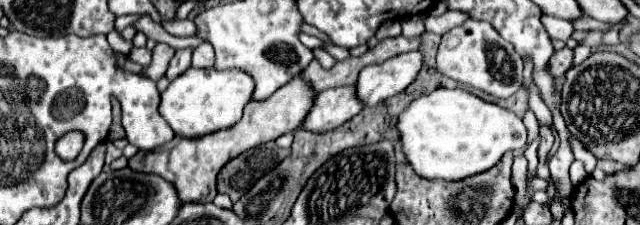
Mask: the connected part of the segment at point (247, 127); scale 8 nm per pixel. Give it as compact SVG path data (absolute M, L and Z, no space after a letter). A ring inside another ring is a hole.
M296 77L288 85L280 87L272 97L268 97L264 101L252 99L252 103L248 103L248 107L244 107L244 117L240 119L240 123L232 125L230 129L214 131L214 133L194 137L194 139L174 135L172 141L152 149L152 151L138 151L128 161L128 167L138 173L154 173L154 175L166 179L168 183L174 185L178 199L182 203L200 203L206 199L212 201L216 197L216 175L220 173L220 169L228 161L232 161L236 155L256 147L256 145L276 141L280 135L298 129L304 115L308 113L308 107L312 107L312 99L314 99L312 91L308 91L308 87L304 87L304 83L300 83L300 77Z

